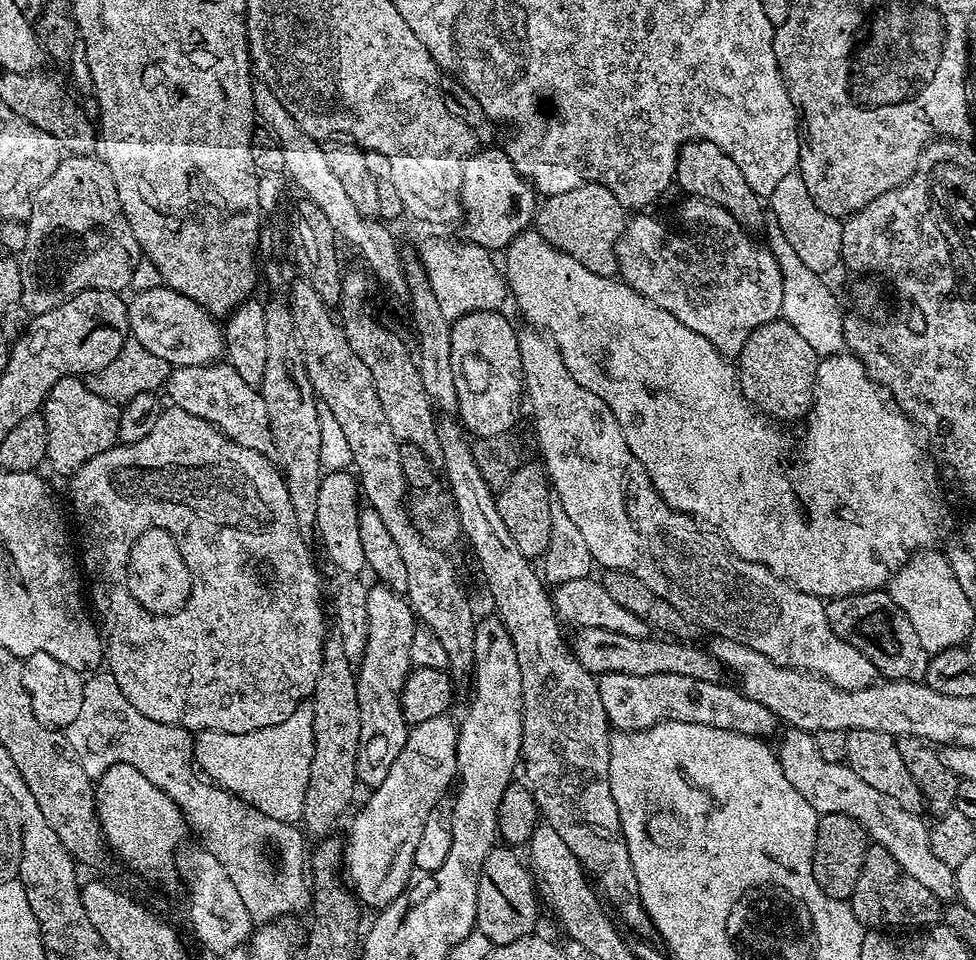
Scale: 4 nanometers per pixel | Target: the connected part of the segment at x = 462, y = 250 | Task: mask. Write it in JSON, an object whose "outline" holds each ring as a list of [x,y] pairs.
{"outline":[[[428,240],[420,248],[418,260],[423,264],[428,272],[430,286],[433,288],[438,303],[442,306],[442,313],[446,319],[454,321],[459,316],[465,316],[471,312],[494,312],[503,309],[505,306],[504,299],[509,299],[510,293],[506,283],[506,277],[496,264],[492,261],[493,253],[487,248],[470,244],[467,242],[459,242],[455,244],[452,240]]]}

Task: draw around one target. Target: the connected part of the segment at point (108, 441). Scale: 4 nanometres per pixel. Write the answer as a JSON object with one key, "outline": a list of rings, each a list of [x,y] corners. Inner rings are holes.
{"outline":[[[67,376],[54,385],[44,400],[42,415],[48,439],[46,464],[56,472],[77,472],[94,454],[102,454],[120,439],[120,408],[106,398],[98,398],[79,376]]]}

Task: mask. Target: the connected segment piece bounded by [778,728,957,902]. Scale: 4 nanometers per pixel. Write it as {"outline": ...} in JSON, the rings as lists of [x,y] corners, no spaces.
{"outline":[[[797,728],[785,731],[784,741],[778,747],[778,759],[782,766],[782,774],[786,774],[786,782],[810,802],[817,814],[846,814],[857,820],[872,844],[882,846],[898,862],[898,866],[910,878],[922,882],[926,890],[930,890],[942,902],[955,901],[956,873],[932,849],[932,833],[929,825],[924,825],[923,815],[902,810],[894,798],[882,794],[882,790],[874,790],[867,782],[862,782],[858,774],[848,767],[847,763],[826,762],[822,754],[818,754],[816,737],[811,732],[803,732]]]}

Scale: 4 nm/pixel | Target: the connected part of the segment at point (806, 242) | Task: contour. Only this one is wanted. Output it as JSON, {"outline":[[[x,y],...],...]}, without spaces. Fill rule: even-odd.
{"outline":[[[799,171],[786,174],[778,186],[774,186],[770,197],[775,223],[780,225],[782,234],[786,234],[786,242],[794,246],[798,258],[810,270],[821,274],[828,274],[835,264],[841,263],[840,247],[842,246],[843,223],[837,217],[826,214],[814,206],[810,198],[810,190],[806,190],[806,182],[802,182]]]}

